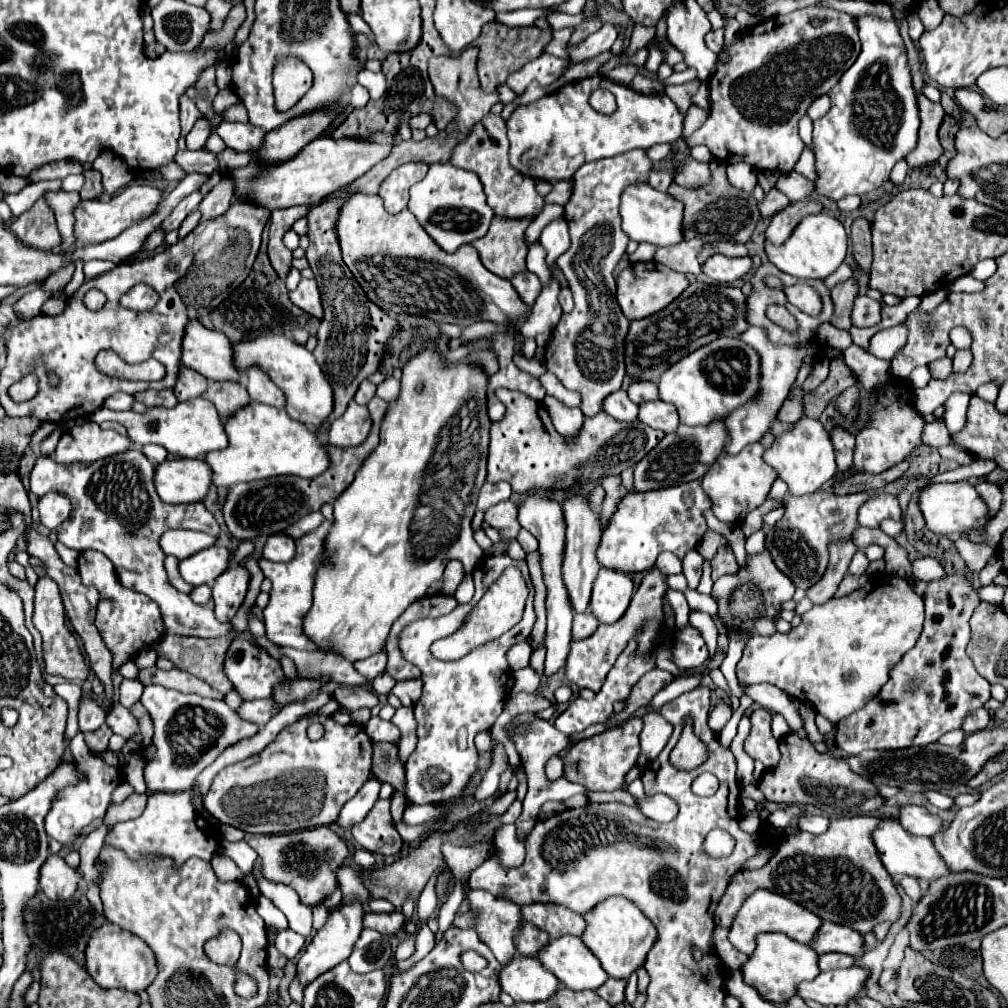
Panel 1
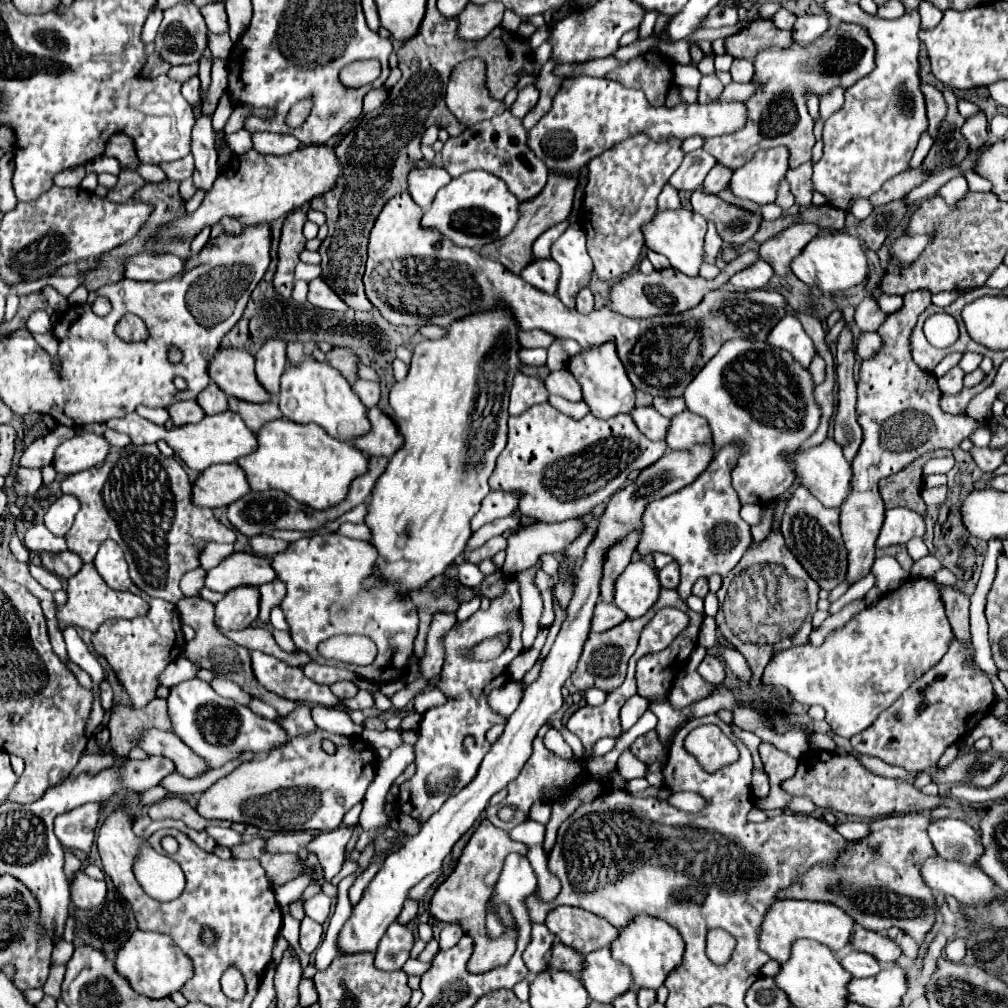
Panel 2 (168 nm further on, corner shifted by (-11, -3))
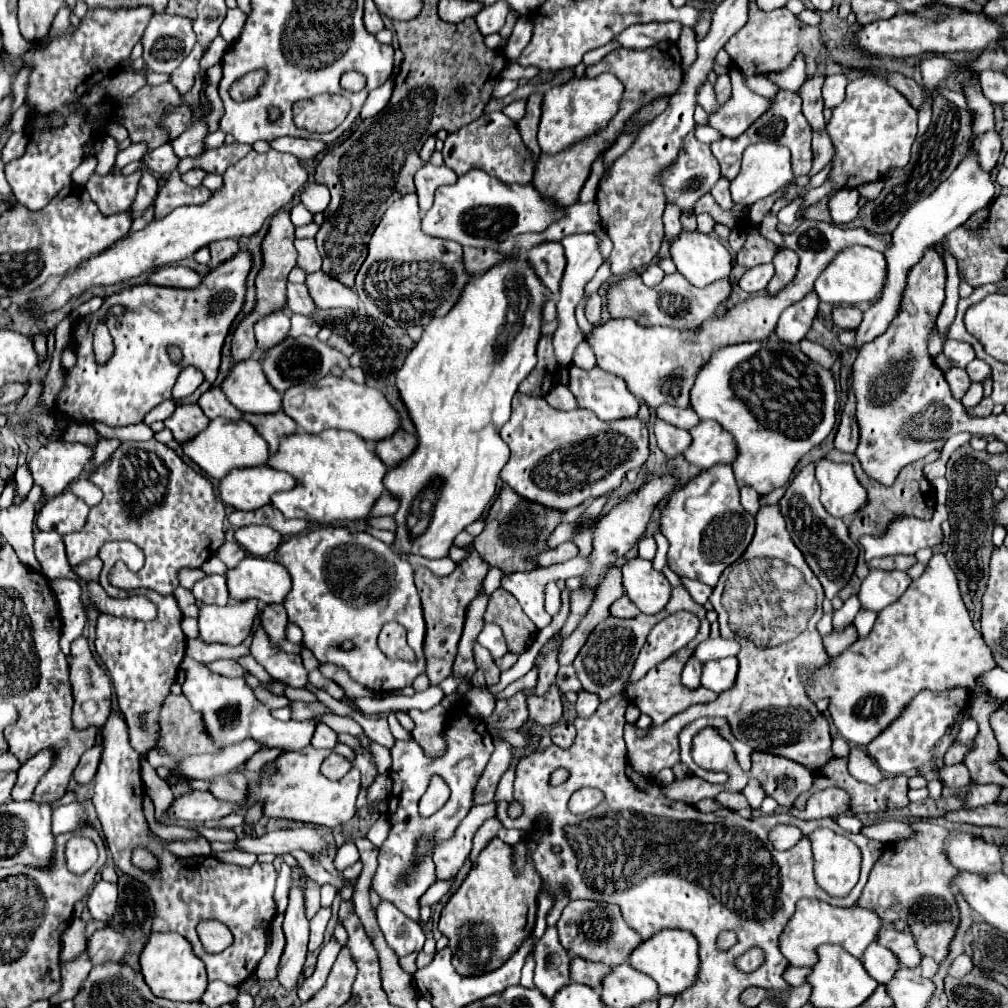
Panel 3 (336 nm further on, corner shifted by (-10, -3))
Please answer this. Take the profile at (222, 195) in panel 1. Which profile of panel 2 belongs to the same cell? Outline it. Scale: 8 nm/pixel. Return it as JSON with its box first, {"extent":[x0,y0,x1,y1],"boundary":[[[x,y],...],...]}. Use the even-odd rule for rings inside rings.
{"extent":[212,220,242,238],"boundary":[[[220,220],[220,224],[214,224],[212,226],[212,238],[216,238],[222,232],[240,234],[240,230],[242,230],[242,224],[238,220]]]}

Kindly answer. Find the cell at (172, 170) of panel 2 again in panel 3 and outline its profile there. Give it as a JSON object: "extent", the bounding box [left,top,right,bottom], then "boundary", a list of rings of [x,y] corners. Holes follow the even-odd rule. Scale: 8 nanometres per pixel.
{"extent":[141,144,179,176],"boundary":[[[163,144],[163,146],[151,150],[147,156],[143,156],[141,162],[143,162],[143,166],[145,166],[147,170],[165,176],[165,174],[171,174],[171,172],[177,168],[179,158],[175,156],[171,144]]]}

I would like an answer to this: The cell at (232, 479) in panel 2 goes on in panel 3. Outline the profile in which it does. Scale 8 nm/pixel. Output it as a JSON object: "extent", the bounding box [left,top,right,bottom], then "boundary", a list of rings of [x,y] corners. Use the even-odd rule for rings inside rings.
{"extent":[219,466,295,510],"boundary":[[[271,466],[233,470],[219,482],[221,500],[237,510],[257,510],[271,504],[275,492],[295,488],[295,478]]]}

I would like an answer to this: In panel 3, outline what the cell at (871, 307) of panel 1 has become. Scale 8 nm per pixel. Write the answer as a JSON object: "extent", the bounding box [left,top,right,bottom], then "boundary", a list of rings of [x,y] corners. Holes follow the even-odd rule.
{"extent":[831,306,863,330],"boundary":[[[837,306],[833,312],[831,312],[831,318],[833,318],[833,324],[835,328],[839,330],[855,330],[863,318],[863,312],[855,306]]]}

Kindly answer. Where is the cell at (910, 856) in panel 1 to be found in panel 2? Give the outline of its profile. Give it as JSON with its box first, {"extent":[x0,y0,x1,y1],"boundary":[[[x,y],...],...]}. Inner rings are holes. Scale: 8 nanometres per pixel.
{"extent":[920,854,1006,904],"boundary":[[[938,854],[924,860],[920,866],[920,876],[932,890],[952,894],[964,904],[988,904],[1006,894],[976,864],[942,860]]]}

